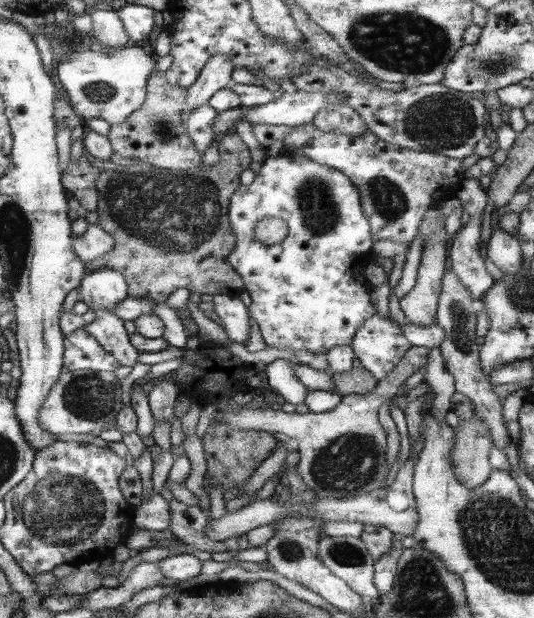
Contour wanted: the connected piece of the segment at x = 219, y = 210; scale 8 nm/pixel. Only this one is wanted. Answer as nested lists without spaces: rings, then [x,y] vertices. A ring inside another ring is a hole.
[[[235,129],[218,137],[215,144],[220,155],[220,161],[216,165],[201,163],[196,168],[177,171],[155,169],[147,162],[145,165],[130,164],[121,170],[102,170],[96,179],[99,196],[96,212],[99,214],[99,225],[114,237],[115,247],[104,256],[87,262],[86,272],[103,268],[120,271],[128,280],[129,296],[145,298],[156,303],[164,302],[178,288],[185,288],[196,294],[232,296],[246,291],[245,282],[228,261],[228,256],[232,254],[237,241],[232,223],[229,222],[228,207],[236,189],[241,186],[240,174],[252,162],[251,154]],[[210,254],[218,260],[212,268],[202,270],[200,262]]]

